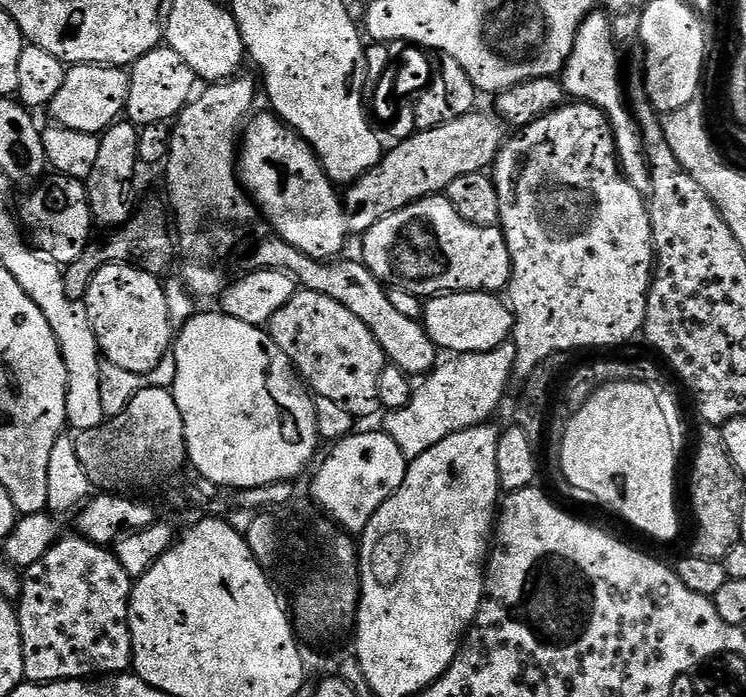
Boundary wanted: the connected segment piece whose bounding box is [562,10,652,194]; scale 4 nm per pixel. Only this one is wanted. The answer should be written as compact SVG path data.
M607 11L592 12L582 22L576 35L574 50L562 73L564 91L573 101L593 104L601 108L612 123L616 151L621 171L639 192L652 191L652 170L648 165L648 150L644 146L644 129L641 128L626 99L626 88L620 85L620 58L616 54L616 40L612 37L613 17Z

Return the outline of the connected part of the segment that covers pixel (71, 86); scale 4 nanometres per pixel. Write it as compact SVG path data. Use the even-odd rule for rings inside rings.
M74 64L68 68L62 90L54 94L50 113L59 127L100 136L125 115L129 98L130 78L124 68L113 68L106 64Z

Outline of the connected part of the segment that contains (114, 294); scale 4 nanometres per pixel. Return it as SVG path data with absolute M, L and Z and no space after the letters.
M132 262L103 264L88 281L88 293L82 297L82 303L94 326L103 359L107 363L109 360L116 367L113 369L124 374L147 377L149 372L153 372L159 366L162 358L169 355L174 344L174 325L168 299L164 293L164 284L159 275Z

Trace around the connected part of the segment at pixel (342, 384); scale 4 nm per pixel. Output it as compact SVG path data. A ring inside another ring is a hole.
M297 291L296 299L273 318L270 334L316 396L342 402L357 418L381 411L378 384L386 357L366 322L350 314L346 306L317 292Z

